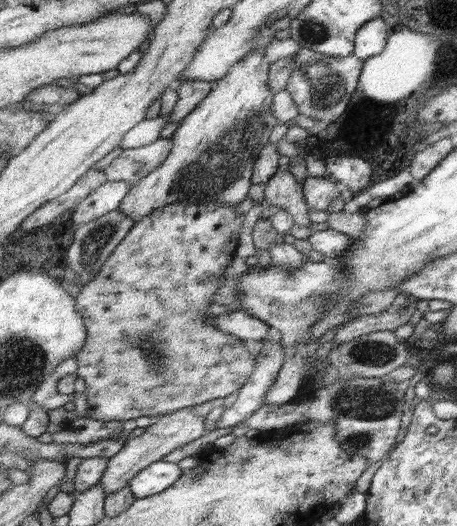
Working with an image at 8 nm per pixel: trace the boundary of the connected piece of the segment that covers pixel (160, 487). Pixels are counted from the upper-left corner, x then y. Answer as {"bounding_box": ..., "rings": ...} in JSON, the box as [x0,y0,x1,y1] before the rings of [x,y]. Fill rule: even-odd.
{"bounding_box":[129,459,183,499],"rings":[[[163,459],[155,461],[129,481],[130,491],[136,499],[164,492],[172,484],[177,483],[183,471],[177,463],[170,463]]]}

